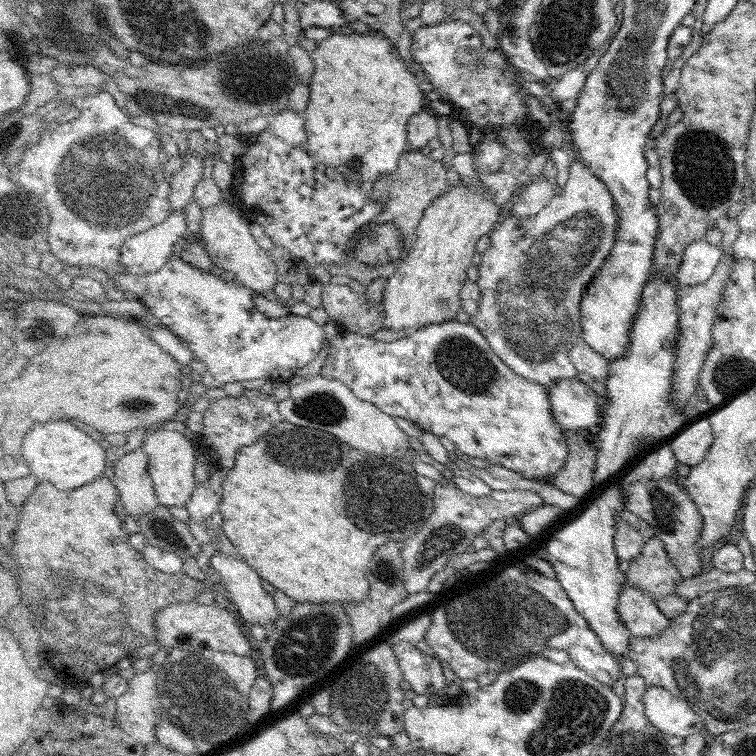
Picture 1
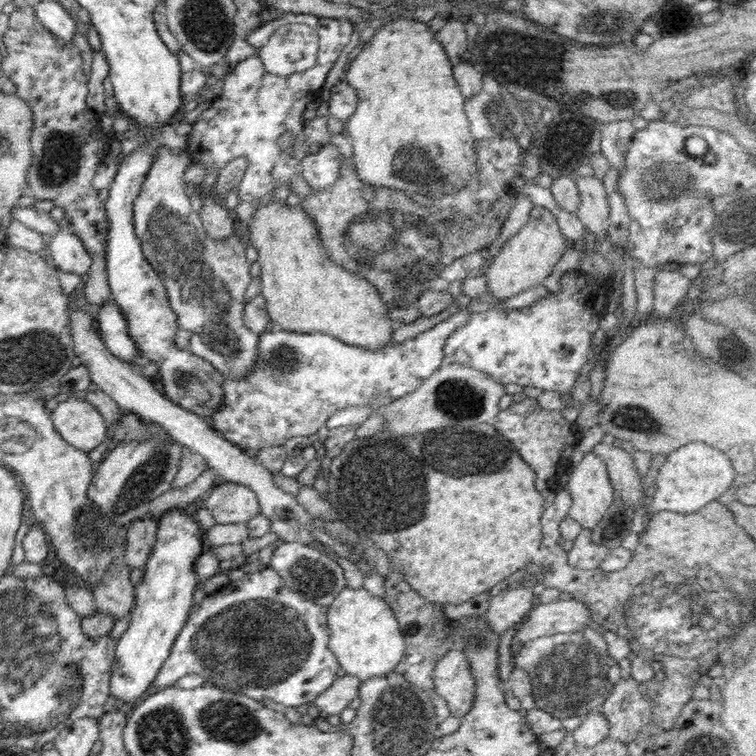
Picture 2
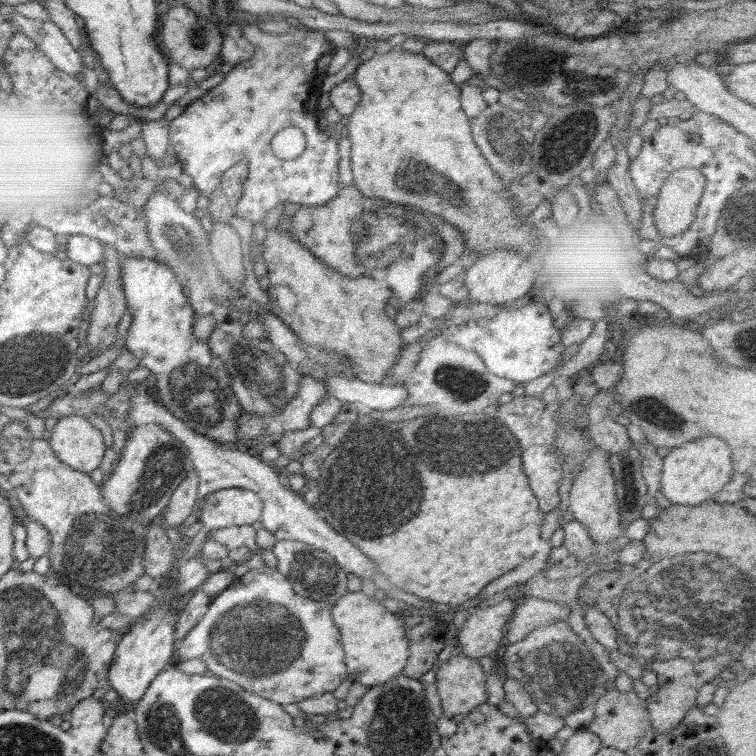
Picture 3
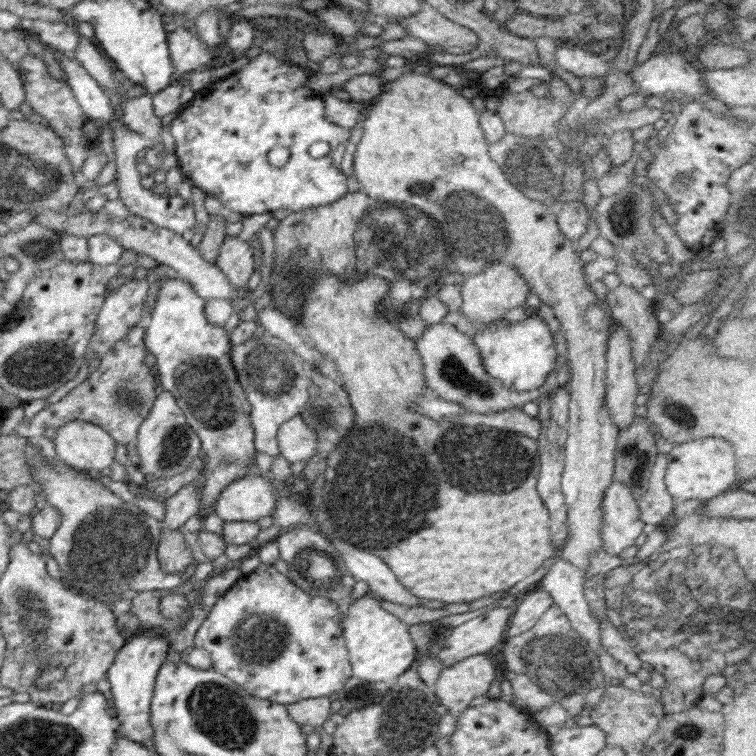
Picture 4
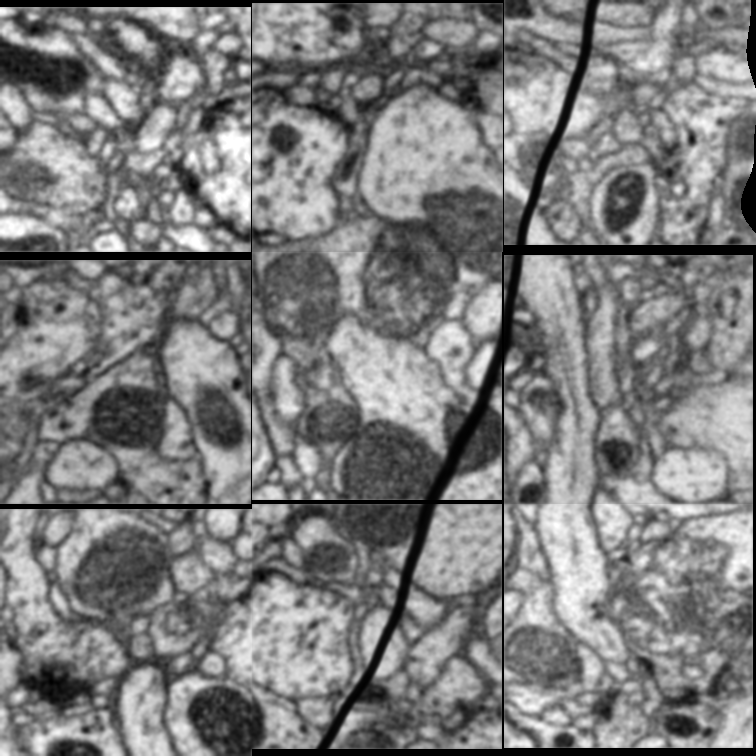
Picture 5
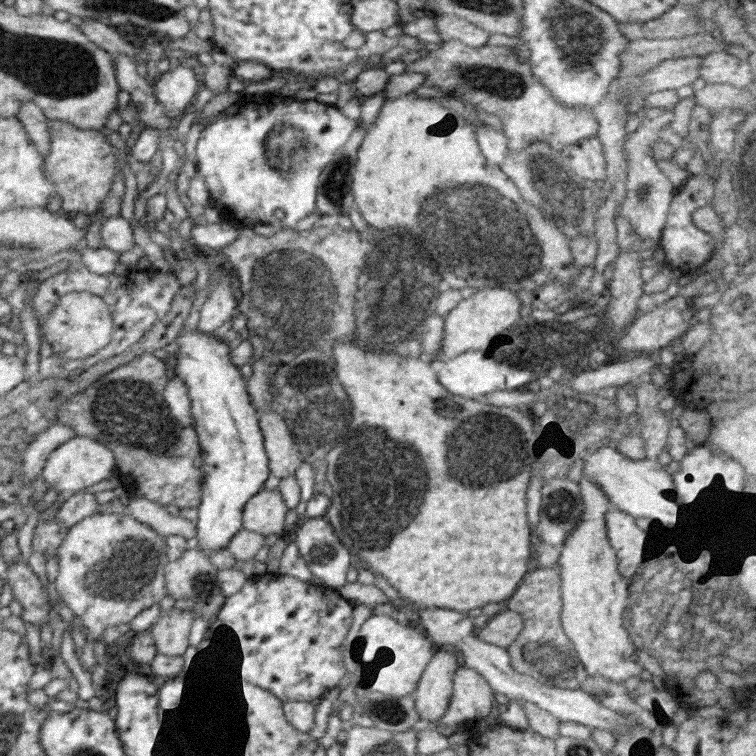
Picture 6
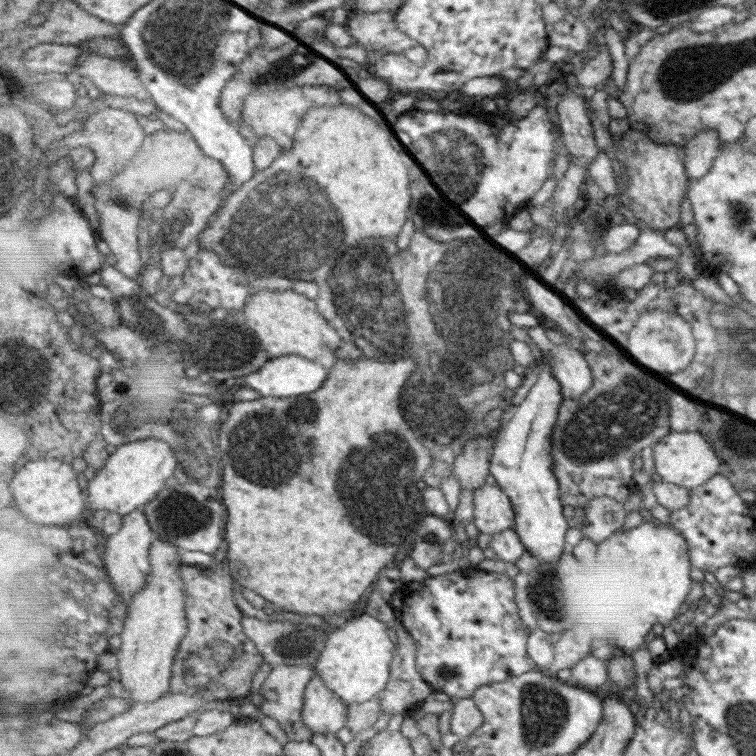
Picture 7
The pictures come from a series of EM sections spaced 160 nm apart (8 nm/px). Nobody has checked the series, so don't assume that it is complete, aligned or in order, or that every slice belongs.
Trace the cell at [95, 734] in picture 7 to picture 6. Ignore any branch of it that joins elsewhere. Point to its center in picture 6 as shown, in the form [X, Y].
[448, 629]

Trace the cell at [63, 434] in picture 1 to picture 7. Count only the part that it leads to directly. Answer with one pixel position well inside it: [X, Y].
[46, 492]

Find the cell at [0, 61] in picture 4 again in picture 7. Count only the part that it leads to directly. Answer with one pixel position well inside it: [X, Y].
[699, 153]

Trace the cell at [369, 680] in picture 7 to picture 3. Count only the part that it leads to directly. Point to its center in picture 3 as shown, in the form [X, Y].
[376, 650]

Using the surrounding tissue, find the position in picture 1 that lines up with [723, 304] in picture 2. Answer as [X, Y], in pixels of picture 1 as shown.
[32, 303]

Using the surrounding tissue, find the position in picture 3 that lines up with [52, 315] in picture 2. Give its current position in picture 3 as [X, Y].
[57, 311]

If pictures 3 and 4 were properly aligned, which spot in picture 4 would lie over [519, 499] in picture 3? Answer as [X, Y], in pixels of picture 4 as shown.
[533, 510]

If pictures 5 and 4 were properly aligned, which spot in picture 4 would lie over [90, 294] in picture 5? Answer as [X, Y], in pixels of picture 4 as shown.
[98, 287]

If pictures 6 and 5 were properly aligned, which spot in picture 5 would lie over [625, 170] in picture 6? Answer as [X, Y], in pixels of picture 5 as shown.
[612, 158]

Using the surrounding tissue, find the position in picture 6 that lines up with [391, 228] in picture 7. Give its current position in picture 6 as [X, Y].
[371, 237]

